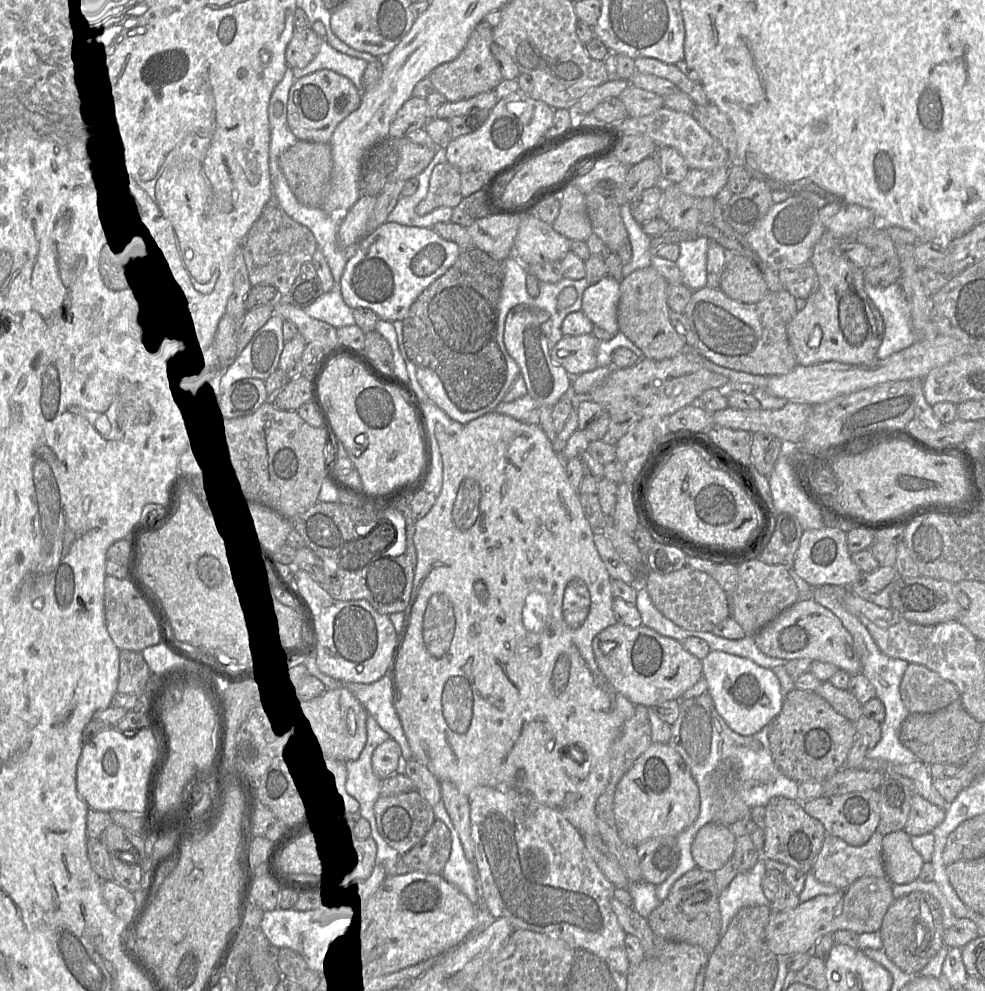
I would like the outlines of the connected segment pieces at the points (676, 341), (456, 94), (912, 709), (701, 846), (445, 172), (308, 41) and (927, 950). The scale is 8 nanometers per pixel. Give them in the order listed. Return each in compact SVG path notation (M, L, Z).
M653 267L633 271L619 282L620 299L617 309L619 331L622 332L650 360L670 359L686 350L683 336L672 325L667 304L666 279Z
M483 20L471 32L469 39L456 59L440 64L434 68L429 78L435 90L448 102L456 102L471 98L483 92L493 91L503 80L501 71L491 52L493 28Z
M910 663L900 683L900 695L910 713L934 713L959 701L962 694L938 673Z
M711 822L703 826L692 843L697 868L715 872L723 867L733 857L736 838L724 824Z
M449 162L441 163L434 167L427 195L417 205L415 212L423 216L441 206L454 208L462 198L461 172Z
M311 27L294 29L285 50L287 67L302 69L310 64L319 52L321 39Z
M914 891L894 899L884 915L879 933L882 950L903 972L917 975L944 946L943 913L938 900L927 892Z

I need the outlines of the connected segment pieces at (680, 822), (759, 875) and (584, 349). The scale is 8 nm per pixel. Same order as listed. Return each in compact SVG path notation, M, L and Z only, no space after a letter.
M651 743L648 749L635 761L628 772L623 776L619 782L613 803L613 814L616 824L616 829L620 838L627 844L638 847L641 843L659 837L676 837L683 830L688 828L696 820L700 810L700 797L698 786L691 775L691 772L685 764L679 753L669 743Z
M761 857L752 869L738 872L729 886L719 894L721 915L720 939L726 933L730 921L745 906L771 906L766 898L762 881L767 874L764 857Z
M583 334L578 336L563 336L555 346L550 350L550 357L552 361L561 367L571 377L592 371L597 366L597 349L599 341L592 334Z

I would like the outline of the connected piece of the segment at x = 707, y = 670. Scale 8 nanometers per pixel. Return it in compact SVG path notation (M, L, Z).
M710 651L701 661L707 693L711 696L717 713L736 733L753 735L769 725L780 713L785 696L771 669L761 667L748 658L723 651Z

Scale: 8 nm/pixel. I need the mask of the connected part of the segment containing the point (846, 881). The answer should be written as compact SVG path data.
M876 831L865 844L860 846L850 845L833 835L826 835L811 872L821 883L832 885L839 890L848 887L861 877L886 877L883 862L883 835Z

